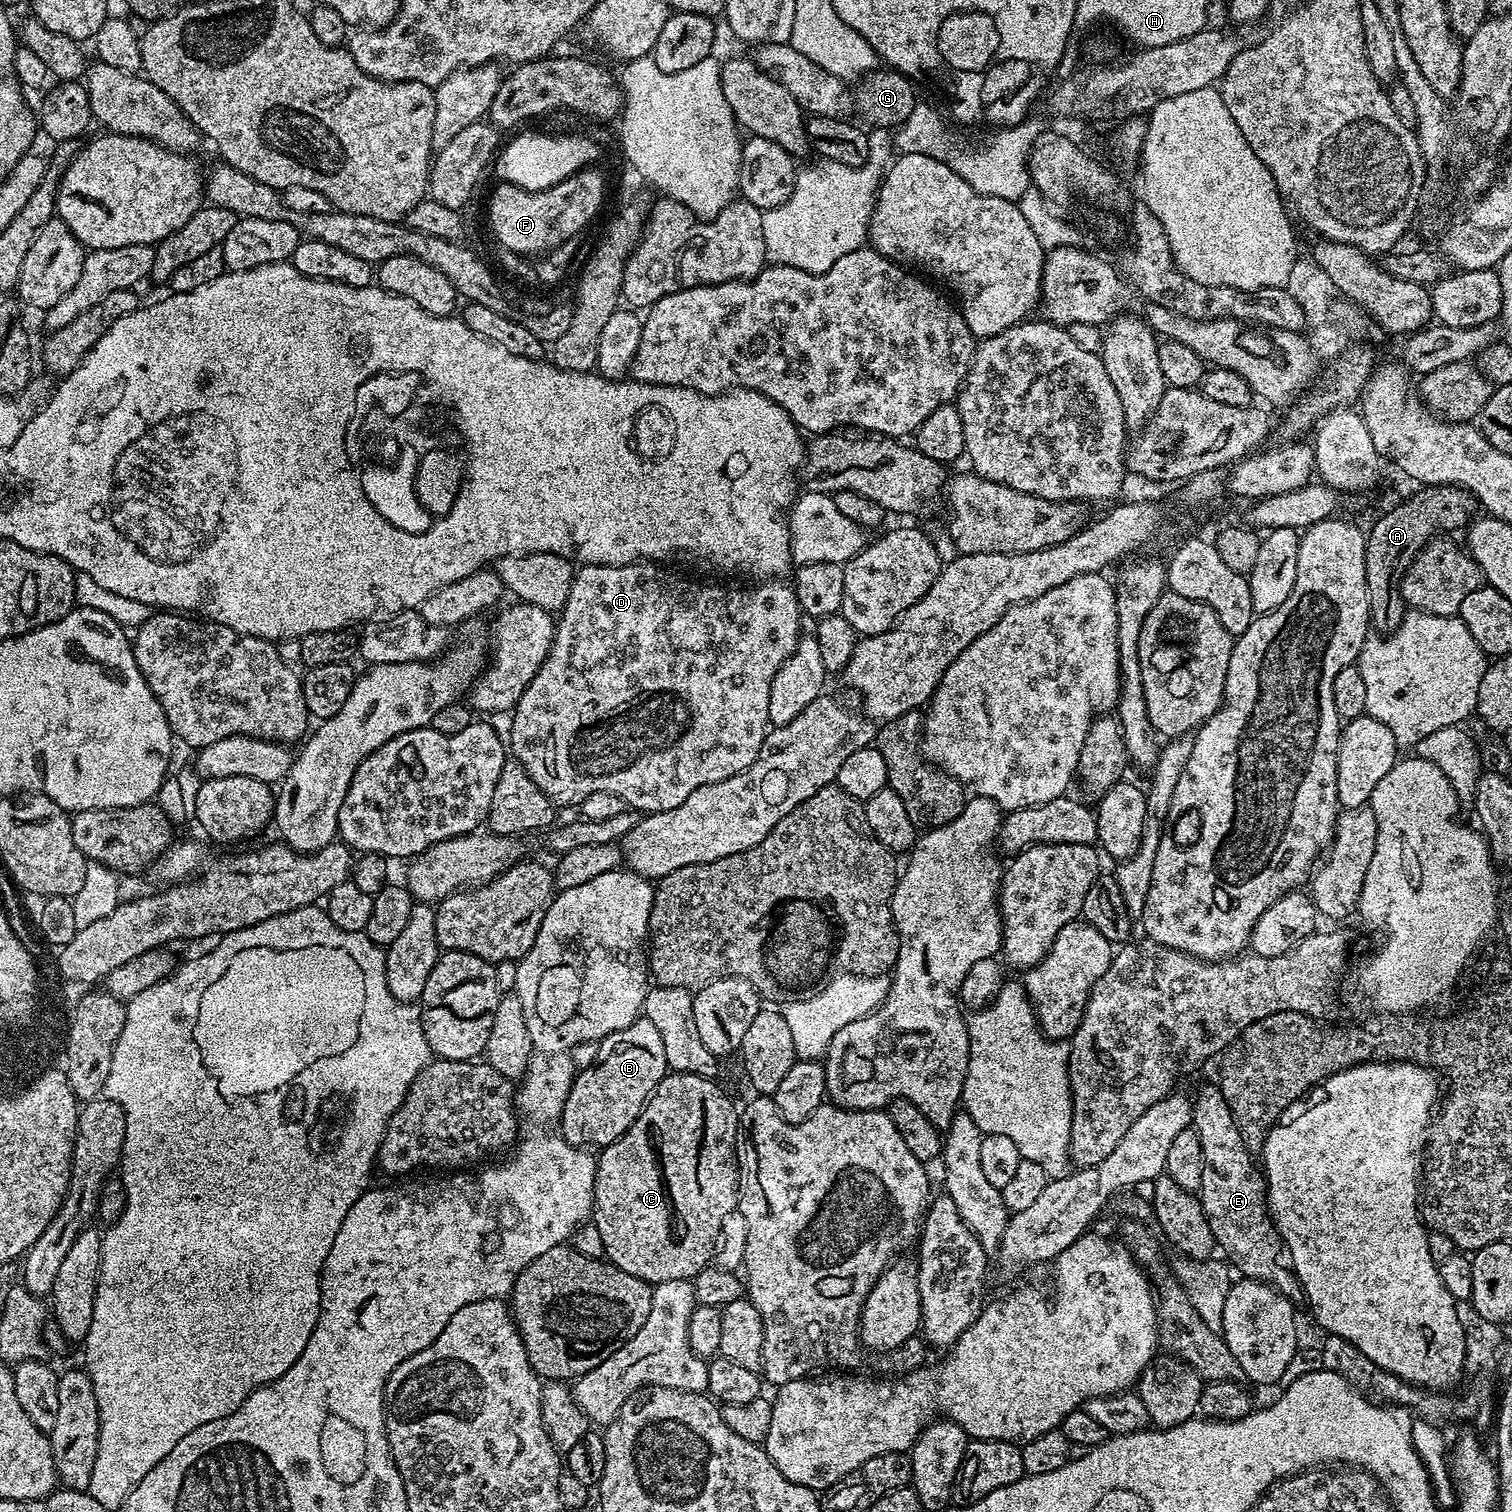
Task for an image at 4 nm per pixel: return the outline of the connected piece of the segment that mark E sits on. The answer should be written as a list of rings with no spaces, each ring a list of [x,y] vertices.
[[[1219,1083],[1204,1084],[1197,1090],[1192,1100],[1192,1127],[1202,1142],[1204,1159],[1198,1195],[1206,1222],[1210,1222],[1216,1239],[1216,1248],[1228,1255],[1229,1262],[1240,1271],[1241,1277],[1263,1280],[1283,1296],[1295,1297],[1300,1292],[1300,1283],[1282,1259],[1282,1241],[1272,1215],[1268,1213],[1268,1186],[1263,1171],[1257,1161],[1256,1164],[1252,1161],[1253,1153],[1244,1145],[1240,1127],[1236,1125],[1234,1114],[1230,1114]]]

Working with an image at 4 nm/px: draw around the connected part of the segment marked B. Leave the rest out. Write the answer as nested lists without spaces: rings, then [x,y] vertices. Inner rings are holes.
[[[641,1018],[625,1028],[617,1028],[599,1041],[596,1057],[575,1073],[558,1131],[576,1148],[599,1150],[612,1144],[642,1114],[652,1091],[668,1075],[666,1050],[654,1022]],[[589,1144],[589,1145],[588,1145]]]

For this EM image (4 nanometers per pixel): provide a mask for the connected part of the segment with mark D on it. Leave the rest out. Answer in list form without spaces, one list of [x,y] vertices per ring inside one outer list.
[[[637,562],[634,564],[623,564],[622,566],[585,564],[577,567],[575,569],[575,576],[569,586],[569,598],[567,602],[565,602],[564,607],[558,612],[556,633],[554,634],[554,642],[550,646],[550,654],[546,658],[546,662],[542,662],[538,674],[534,674],[530,686],[526,686],[522,698],[518,698],[515,709],[511,713],[511,755],[524,767],[526,774],[530,774],[530,778],[534,778],[534,782],[538,785],[538,790],[542,790],[542,794],[546,794],[546,798],[550,798],[550,802],[559,806],[561,809],[568,808],[571,804],[572,807],[579,806],[582,802],[582,798],[587,798],[587,796],[595,794],[598,790],[610,790],[610,794],[618,794],[618,798],[622,798],[629,809],[635,810],[640,814],[661,812],[662,810],[674,810],[674,806],[682,806],[682,802],[686,802],[686,798],[690,798],[690,794],[694,794],[694,790],[698,790],[698,786],[722,782],[726,778],[730,778],[734,774],[746,770],[761,756],[760,751],[764,745],[764,739],[766,739],[770,731],[768,722],[768,715],[770,714],[770,682],[774,682],[774,674],[778,674],[778,670],[784,665],[786,658],[790,658],[790,654],[794,654],[794,646],[800,641],[802,635],[802,629],[800,629],[802,613],[800,611],[800,603],[796,600],[795,587],[793,587],[791,583],[780,584],[784,582],[773,578],[757,583],[755,586],[748,586],[752,588],[723,588],[720,584],[699,584],[696,580],[687,580],[686,577],[679,576],[678,573],[671,572],[668,568],[671,567],[665,566],[660,562]]]

